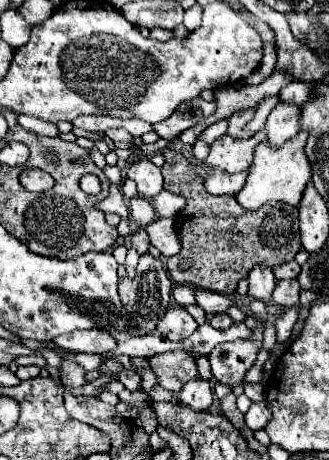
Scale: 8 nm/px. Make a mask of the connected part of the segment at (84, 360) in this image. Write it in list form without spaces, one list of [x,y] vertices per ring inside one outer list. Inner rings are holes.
[[[79,353],[79,355],[75,355],[75,357],[71,357],[71,355],[63,355],[63,357],[67,357],[67,359],[75,359],[85,371],[95,371],[95,369],[99,369],[101,363],[103,363],[103,357],[101,357],[101,355]]]

